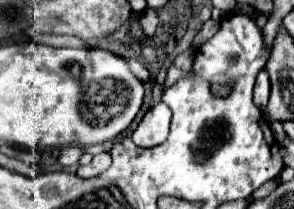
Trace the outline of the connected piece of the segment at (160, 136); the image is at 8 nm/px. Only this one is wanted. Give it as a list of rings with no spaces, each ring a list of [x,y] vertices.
[[[156,104],[154,108],[150,108],[144,114],[138,128],[132,132],[134,144],[142,148],[152,148],[162,144],[170,132],[170,116],[172,112],[166,104]]]

